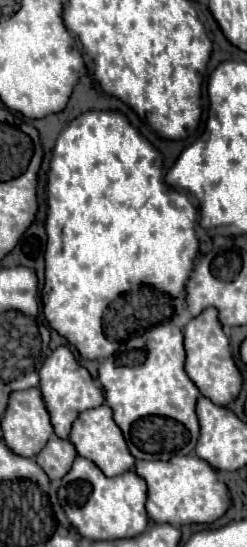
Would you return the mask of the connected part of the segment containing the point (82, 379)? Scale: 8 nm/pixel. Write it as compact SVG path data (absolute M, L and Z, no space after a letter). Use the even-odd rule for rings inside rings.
M68 346L56 348L40 368L40 390L46 402L46 408L52 416L52 426L56 436L68 438L70 426L76 420L76 416L88 408L96 408L104 402L104 390L102 386L90 376L90 372L78 364L74 352Z

